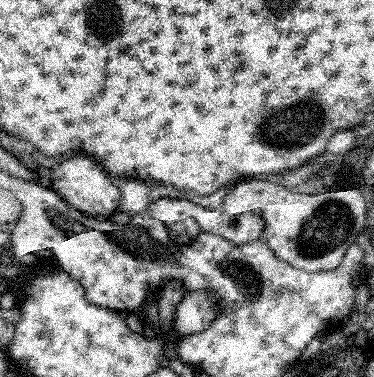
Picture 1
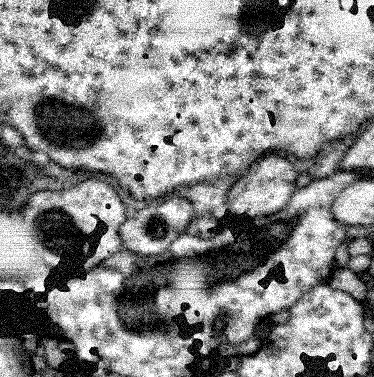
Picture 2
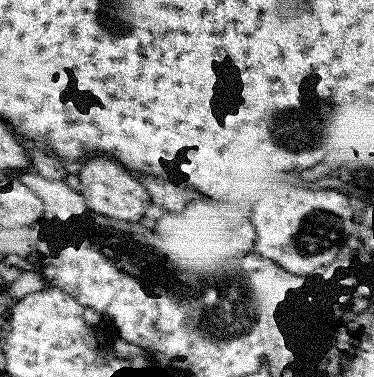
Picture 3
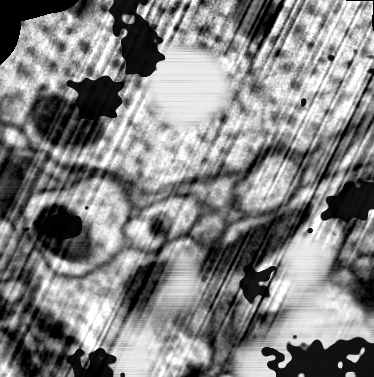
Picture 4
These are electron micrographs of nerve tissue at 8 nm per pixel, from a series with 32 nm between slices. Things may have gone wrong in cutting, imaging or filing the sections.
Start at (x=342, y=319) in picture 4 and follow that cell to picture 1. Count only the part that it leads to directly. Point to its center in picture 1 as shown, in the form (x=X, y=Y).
(x=77, y=357)

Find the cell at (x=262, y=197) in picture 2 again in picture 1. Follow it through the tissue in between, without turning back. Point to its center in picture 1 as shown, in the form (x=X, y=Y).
(x=85, y=186)

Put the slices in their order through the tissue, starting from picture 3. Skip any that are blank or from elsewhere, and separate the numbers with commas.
3, 2, 4, 1

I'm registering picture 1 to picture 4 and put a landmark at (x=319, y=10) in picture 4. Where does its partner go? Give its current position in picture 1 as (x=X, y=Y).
(x=37, y=14)

